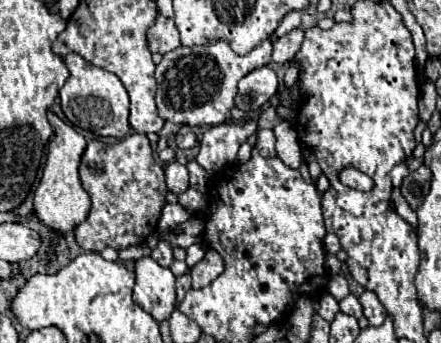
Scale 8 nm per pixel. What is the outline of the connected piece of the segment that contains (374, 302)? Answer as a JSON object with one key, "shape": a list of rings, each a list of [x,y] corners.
{"shape":[[[363,291],[359,297],[359,303],[363,305],[363,313],[369,319],[369,325],[381,325],[385,321],[387,317],[385,307],[381,305],[381,301],[373,291]]]}

